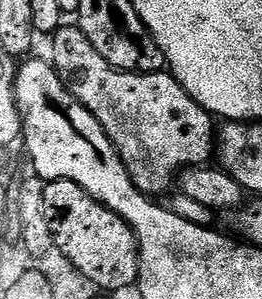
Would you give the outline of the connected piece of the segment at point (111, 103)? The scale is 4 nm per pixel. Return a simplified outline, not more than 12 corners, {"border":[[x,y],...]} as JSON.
{"border":[[77,25],[50,36],[65,89],[138,191],[212,162],[213,116],[166,70],[118,71]]}

